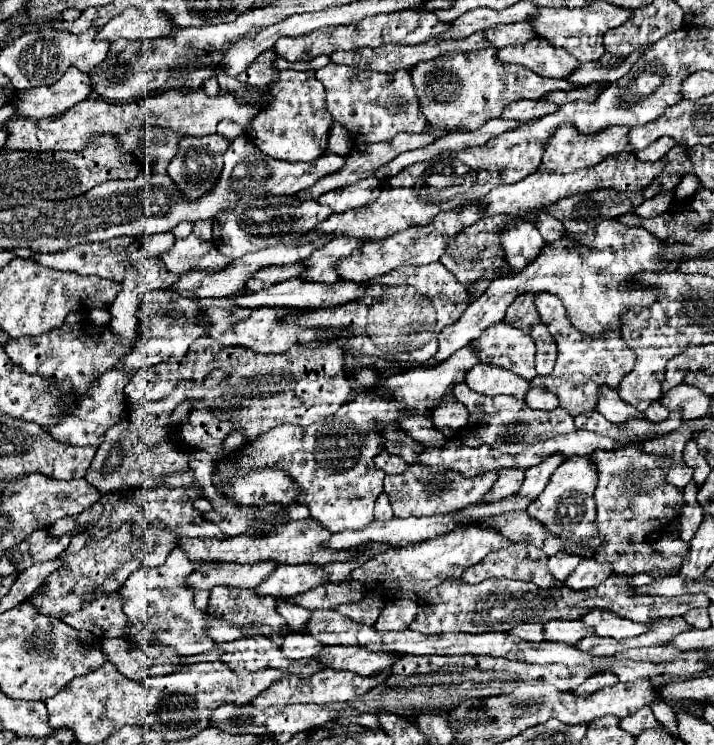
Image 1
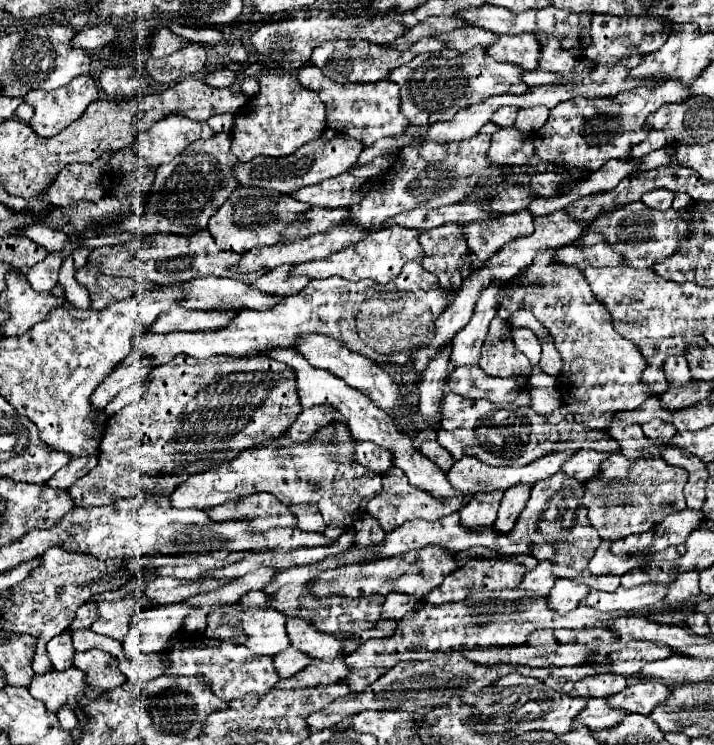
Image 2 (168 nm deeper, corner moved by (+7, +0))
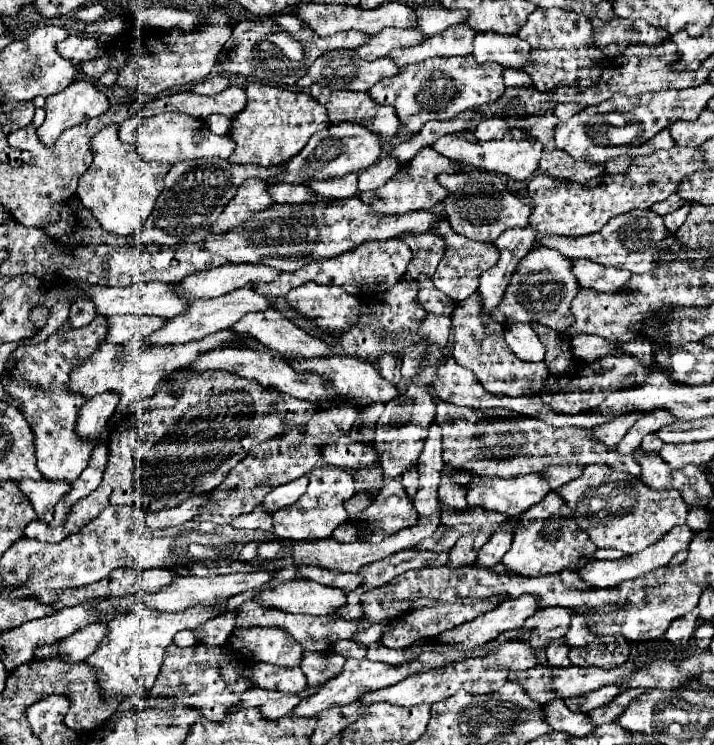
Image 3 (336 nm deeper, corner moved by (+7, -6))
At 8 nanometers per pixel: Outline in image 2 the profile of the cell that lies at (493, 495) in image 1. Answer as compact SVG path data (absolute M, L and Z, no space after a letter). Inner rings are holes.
M490 491L490 493L472 495L472 499L460 511L464 527L476 529L476 527L494 525L502 495L504 495L504 491Z

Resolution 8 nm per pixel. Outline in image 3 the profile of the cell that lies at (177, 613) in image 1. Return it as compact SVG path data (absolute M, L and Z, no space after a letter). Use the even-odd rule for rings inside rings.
M104 623L86 625L84 629L78 629L72 637L58 641L58 655L56 657L70 661L70 663L84 661L88 657L88 653L92 653L92 649L96 649L96 645L100 645L104 633L106 633Z

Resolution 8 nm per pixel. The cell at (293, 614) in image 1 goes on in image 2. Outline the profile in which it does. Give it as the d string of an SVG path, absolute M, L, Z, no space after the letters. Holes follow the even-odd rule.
M288 617L286 629L288 629L290 643L310 657L336 659L336 655L344 655L344 651L340 647L340 639L336 639L336 635L326 635L326 633L318 631L306 619Z

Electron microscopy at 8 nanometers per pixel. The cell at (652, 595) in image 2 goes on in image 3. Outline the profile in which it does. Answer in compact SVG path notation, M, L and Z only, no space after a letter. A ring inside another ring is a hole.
M572 617L570 631L566 633L568 647L584 647L584 645L590 645L594 641L594 635L590 633L586 621L588 621L588 617Z

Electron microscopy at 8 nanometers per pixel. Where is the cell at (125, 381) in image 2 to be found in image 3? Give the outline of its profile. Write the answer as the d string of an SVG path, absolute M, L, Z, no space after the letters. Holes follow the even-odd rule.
M102 393L92 399L88 399L82 409L78 411L78 423L76 423L76 433L84 441L98 441L106 443L110 433L108 433L108 419L116 411L118 405L118 393Z

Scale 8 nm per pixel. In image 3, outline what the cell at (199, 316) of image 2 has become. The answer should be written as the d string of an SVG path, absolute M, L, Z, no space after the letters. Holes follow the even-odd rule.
M108 317L108 333L104 343L120 345L132 337L148 337L164 325L162 317Z

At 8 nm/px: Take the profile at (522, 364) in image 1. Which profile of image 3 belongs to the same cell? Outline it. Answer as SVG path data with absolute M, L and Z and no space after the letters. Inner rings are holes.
M478 291L458 303L450 315L452 319L452 357L458 365L470 369L478 383L496 395L520 397L520 395L538 395L544 387L550 371L544 361L540 363L526 363L518 359L504 341L504 327L492 319L490 313L484 313L484 303L480 301Z

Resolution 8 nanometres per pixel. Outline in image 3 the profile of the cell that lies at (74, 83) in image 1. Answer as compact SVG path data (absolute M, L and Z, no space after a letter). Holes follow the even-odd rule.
M76 81L64 91L46 99L46 121L42 127L38 127L38 137L44 141L44 145L54 145L56 137L60 137L64 129L98 117L106 113L108 107L108 99L92 83Z

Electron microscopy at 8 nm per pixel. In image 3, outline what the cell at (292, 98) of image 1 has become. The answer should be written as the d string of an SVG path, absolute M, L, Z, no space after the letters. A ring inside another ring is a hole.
M250 83L246 87L246 95L246 107L232 119L230 127L230 137L236 141L236 151L228 161L234 165L272 167L290 161L302 151L302 147L316 131L328 127L324 105L320 105L308 93L294 93L280 87Z

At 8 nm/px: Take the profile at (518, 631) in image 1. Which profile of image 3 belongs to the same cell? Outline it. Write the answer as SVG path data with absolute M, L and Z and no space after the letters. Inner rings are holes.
M550 643L546 649L546 657L548 657L548 665L550 667L570 667L570 659L568 659L568 645L564 643Z

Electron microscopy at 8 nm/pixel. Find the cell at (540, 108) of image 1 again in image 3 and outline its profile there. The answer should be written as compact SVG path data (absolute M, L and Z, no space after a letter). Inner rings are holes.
M488 117L480 121L480 125L476 125L472 135L476 141L492 141L504 137L506 131L508 131L508 123L502 117Z

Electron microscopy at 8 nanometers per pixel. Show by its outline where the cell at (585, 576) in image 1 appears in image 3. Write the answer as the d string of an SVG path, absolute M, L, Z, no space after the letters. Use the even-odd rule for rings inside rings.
M544 609L544 611L536 611L532 617L528 617L528 621L524 621L524 629L530 629L534 637L526 637L524 641L532 647L532 649L546 649L550 645L550 641L554 639L562 639L568 631L570 625L570 613L568 609Z

